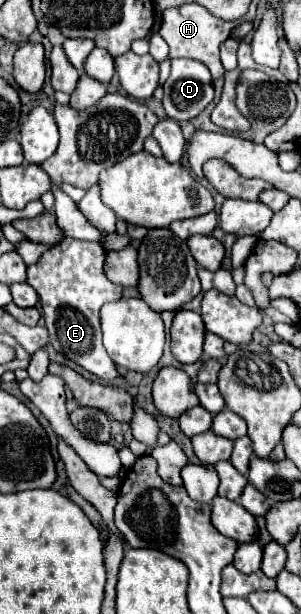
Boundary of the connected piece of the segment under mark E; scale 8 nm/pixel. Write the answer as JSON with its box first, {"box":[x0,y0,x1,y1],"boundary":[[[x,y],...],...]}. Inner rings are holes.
{"box":[26,238,122,382],"boundary":[[[64,238],[60,244],[44,252],[36,264],[28,266],[26,282],[34,286],[40,296],[46,328],[50,332],[50,344],[68,360],[96,374],[100,380],[114,382],[118,378],[118,372],[102,346],[100,308],[104,302],[120,300],[122,286],[106,278],[104,260],[106,250],[98,242]]]}

